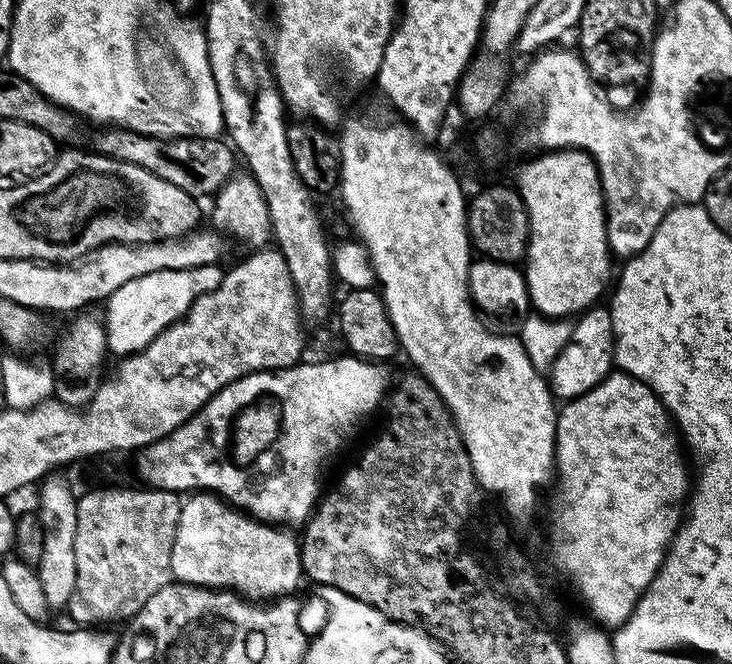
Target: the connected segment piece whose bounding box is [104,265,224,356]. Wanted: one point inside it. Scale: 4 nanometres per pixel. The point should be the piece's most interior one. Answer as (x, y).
(137, 312)

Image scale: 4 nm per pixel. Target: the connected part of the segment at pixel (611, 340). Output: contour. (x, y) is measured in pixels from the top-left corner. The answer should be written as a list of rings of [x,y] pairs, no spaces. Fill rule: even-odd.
[[[593,306],[579,313],[569,341],[550,367],[550,387],[557,401],[567,402],[594,390],[613,371],[616,335],[612,332],[612,314],[607,307],[600,307]]]

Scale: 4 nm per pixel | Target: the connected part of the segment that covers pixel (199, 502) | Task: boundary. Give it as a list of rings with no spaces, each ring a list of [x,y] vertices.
[[[193,493],[183,501],[177,526],[170,564],[173,579],[186,584],[202,584],[204,578],[212,582],[212,574],[200,574],[202,566],[234,566],[238,560],[240,576],[246,576],[250,566],[250,582],[256,582],[256,600],[291,595],[304,578],[302,548],[297,537],[295,540],[276,528],[279,527],[234,509],[215,493]]]

